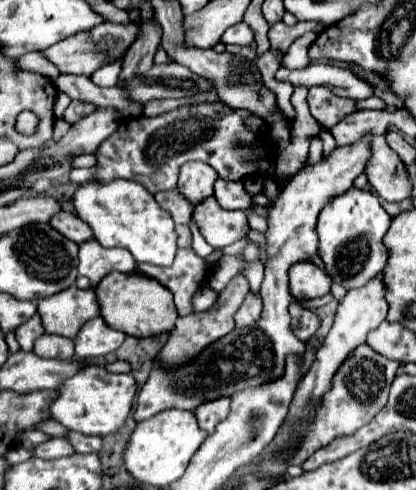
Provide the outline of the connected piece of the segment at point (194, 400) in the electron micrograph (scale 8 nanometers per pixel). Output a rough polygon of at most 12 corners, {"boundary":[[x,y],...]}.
{"boundary":[[371,136],[303,168],[267,214],[263,314],[179,370],[153,368],[135,422],[271,382],[291,334],[287,270],[317,256],[317,216]]}

